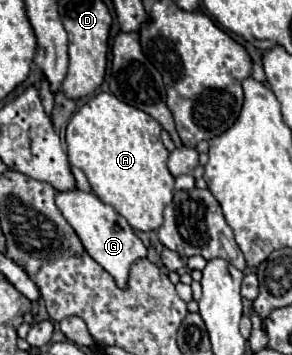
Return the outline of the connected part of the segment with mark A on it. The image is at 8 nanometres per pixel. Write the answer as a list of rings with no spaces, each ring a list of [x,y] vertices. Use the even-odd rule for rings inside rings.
[[[98,93],[92,97],[84,107],[76,111],[70,119],[66,129],[66,143],[68,143],[68,161],[70,165],[84,171],[92,191],[104,201],[110,203],[134,229],[140,231],[154,231],[164,221],[164,207],[172,203],[174,197],[174,177],[170,175],[168,163],[168,149],[160,139],[160,123],[146,115],[144,111],[116,99],[112,93]]]

